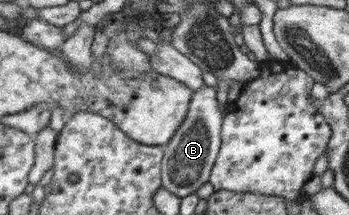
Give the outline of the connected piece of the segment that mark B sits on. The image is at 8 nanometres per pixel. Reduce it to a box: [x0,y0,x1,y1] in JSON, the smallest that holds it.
[162,85,222,199]

